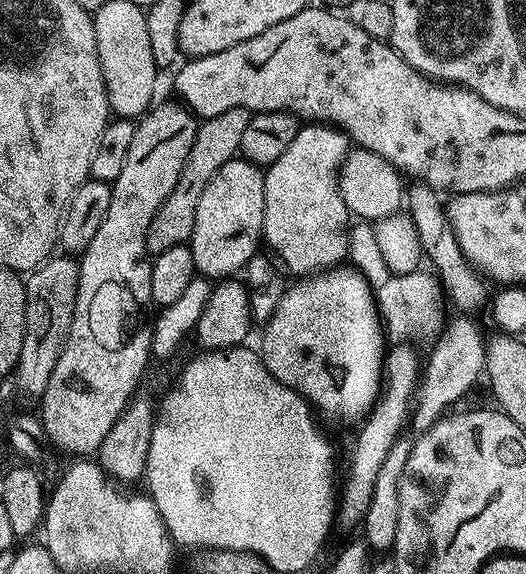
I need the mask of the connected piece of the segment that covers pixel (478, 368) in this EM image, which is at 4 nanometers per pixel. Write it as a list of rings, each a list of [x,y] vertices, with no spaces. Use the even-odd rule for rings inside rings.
[[[462,314],[447,326],[442,337],[434,346],[424,364],[424,373],[420,378],[420,395],[412,412],[412,424],[418,430],[431,428],[444,413],[457,402],[461,396],[470,392],[470,387],[479,379],[483,379],[486,370],[486,342],[482,336],[482,328],[469,315]],[[446,408],[446,409],[445,409]]]

